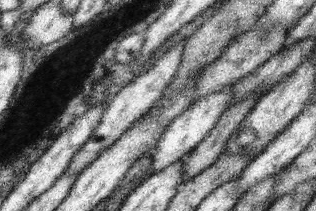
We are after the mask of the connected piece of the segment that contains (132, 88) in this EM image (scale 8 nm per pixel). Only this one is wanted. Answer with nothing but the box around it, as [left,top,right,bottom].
[66,36,185,173]

